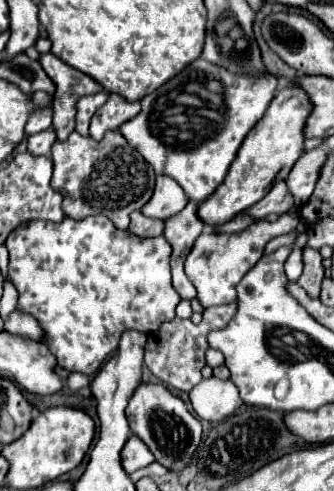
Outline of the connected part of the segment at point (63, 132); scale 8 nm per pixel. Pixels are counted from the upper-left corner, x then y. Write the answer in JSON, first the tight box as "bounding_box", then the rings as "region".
{"bounding_box":[40,53,102,139],"region":[[[44,53],[40,57],[40,65],[50,75],[56,85],[54,93],[54,129],[58,139],[66,139],[74,131],[74,115],[76,115],[76,101],[86,95],[94,95],[102,91],[102,87],[82,71],[62,63],[52,53]]]}

